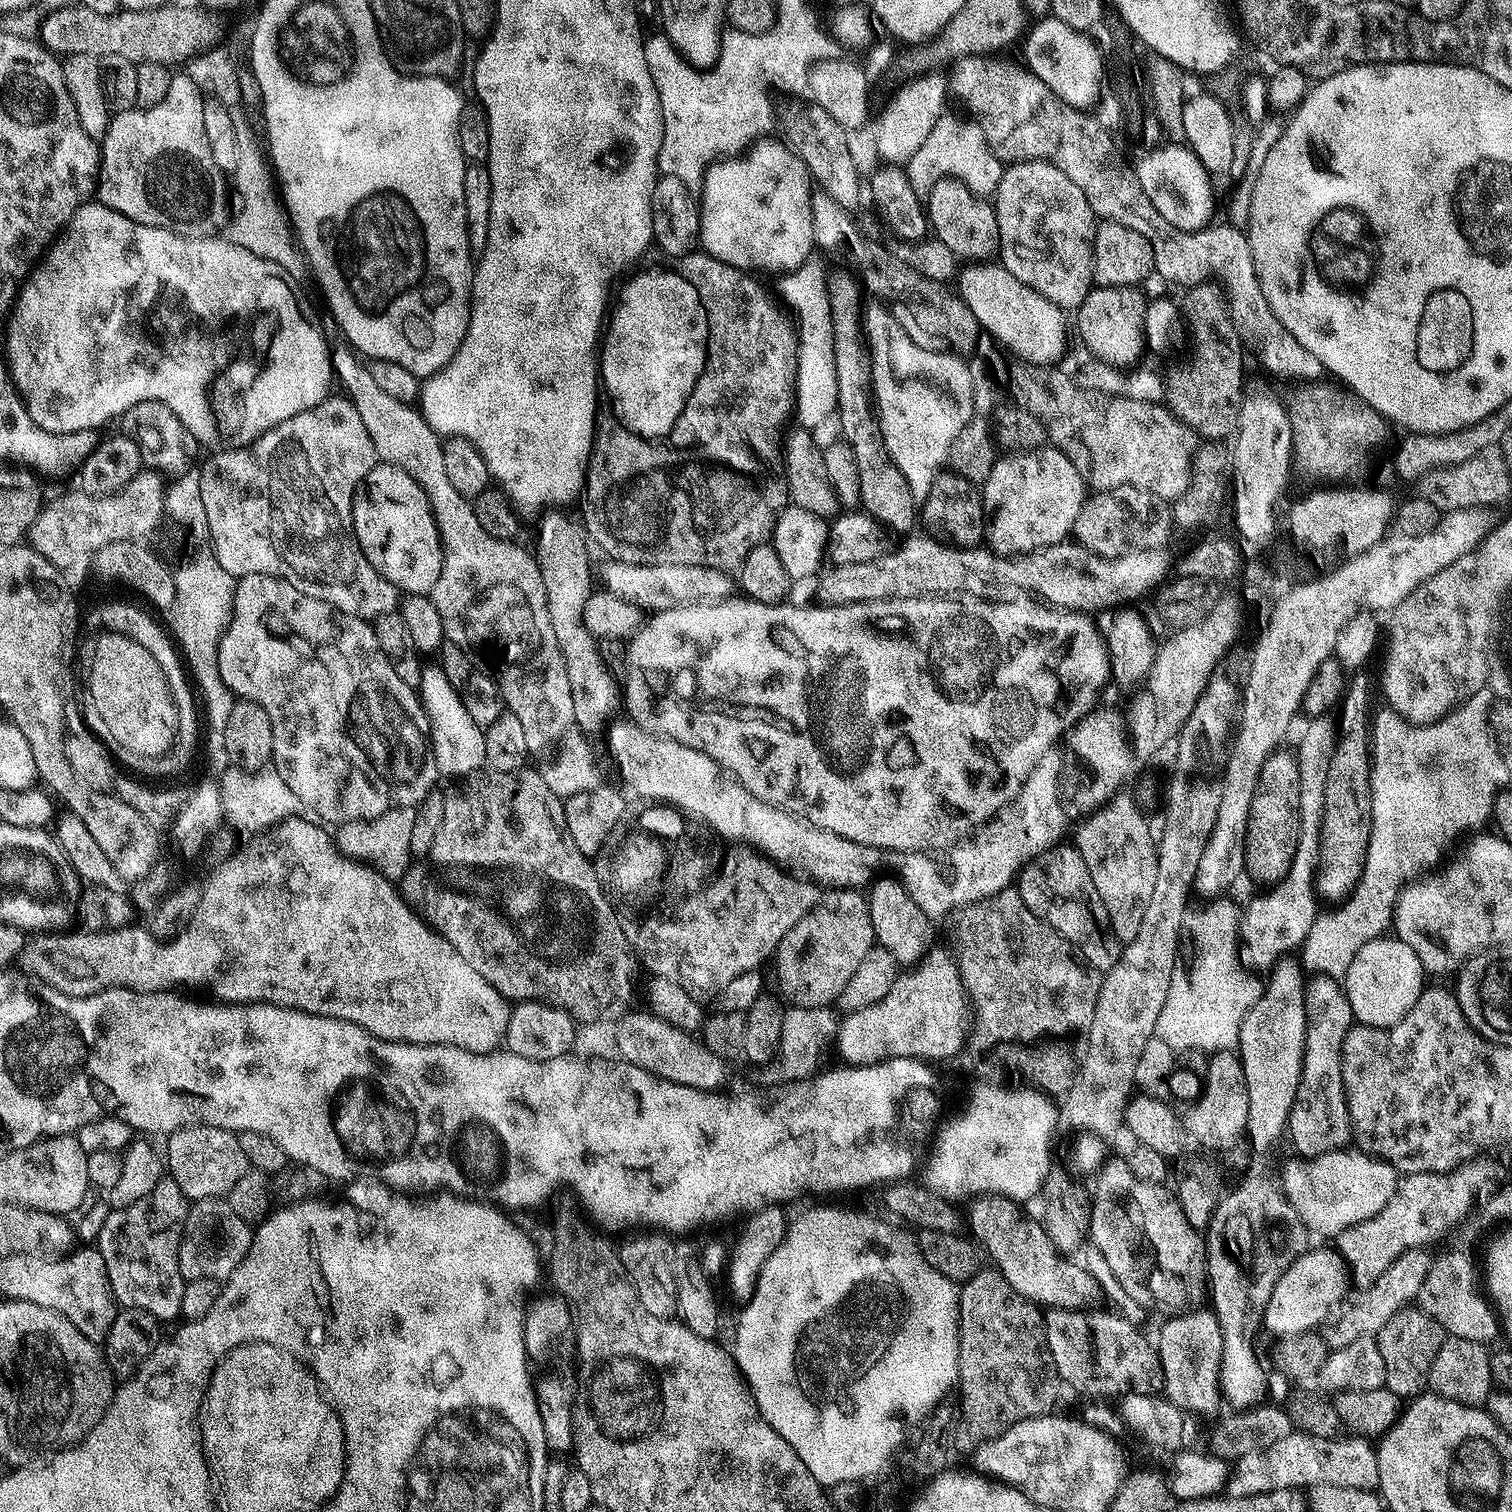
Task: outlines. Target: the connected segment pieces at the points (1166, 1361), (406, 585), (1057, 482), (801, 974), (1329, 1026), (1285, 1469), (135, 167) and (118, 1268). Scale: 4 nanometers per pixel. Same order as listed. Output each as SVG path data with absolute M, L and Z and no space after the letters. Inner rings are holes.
M1189 1310L1165 1320L1168 1321L1160 1328L1160 1340L1155 1341L1164 1371L1163 1395L1189 1417L1201 1416L1209 1422L1215 1421L1222 1409L1222 1330L1218 1326L1218 1318L1211 1310Z
M377 462L352 500L352 525L366 558L401 593L431 593L442 570L442 546L432 507L418 482L393 464Z
M1051 446L1037 448L1035 452L1020 450L1004 455L997 459L982 485L987 547L999 556L1020 556L1023 552L1038 552L1067 541L1086 499L1086 485L1078 470L1074 470L1074 462Z
M851 888L825 891L817 899L816 905L784 935L775 950L774 965L776 964L776 976L780 979L780 988L784 991L783 999L788 999L787 1003L797 1008L827 1008L835 1005L846 982L854 978L854 970L858 970L862 958L866 958L866 954L875 944L876 935L870 922L865 893Z
M1316 974L1316 977L1307 981L1304 990L1304 1005L1306 1006L1306 1026L1305 1038L1304 1038L1304 1057L1302 1058L1302 1072L1300 1074L1300 1081L1298 1082L1298 1092L1294 1098L1294 1106L1290 1110L1288 1115L1288 1127L1286 1129L1287 1139L1292 1139L1292 1144L1297 1148L1299 1155L1304 1158L1311 1158L1314 1156L1321 1156L1324 1152L1335 1152L1343 1149L1344 1144L1353 1139L1352 1135L1352 1123L1350 1122L1350 1114L1348 1113L1348 1103L1346 1102L1346 1094L1344 1093L1344 1083L1342 1082L1342 1046L1344 1045L1344 1039L1346 1034L1352 1028L1354 1023L1354 1017L1352 1014L1350 1002L1347 1000L1347 994L1344 992L1344 985L1337 977L1325 976L1323 974Z
M1294 1430L1286 1438L1282 1438L1282 1442L1274 1442L1274 1446L1266 1446L1235 1461L1226 1489L1227 1495L1246 1498L1274 1490L1307 1490L1319 1484L1350 1486L1350 1490L1367 1492L1379 1489L1376 1448L1359 1436L1348 1434L1343 1438L1345 1440L1318 1438Z
M187 74L173 75L170 82L170 90L158 106L149 108L132 108L129 112L117 112L108 121L108 129L102 141L102 167L98 181L98 200L108 208L118 210L126 218L130 218L139 224L154 226L155 228L171 228L172 231L180 233L181 236L216 236L217 233L228 224L228 188L224 185L225 169L218 166L214 154L210 152L210 142L206 140L206 129L202 126L202 106L206 103L205 93L201 92L199 86L192 81Z
M165 1178L154 1186L154 1190L150 1190L150 1194L146 1194L146 1198L125 1208L109 1211L98 1237L98 1250L106 1262L112 1293L123 1307L146 1310L161 1322L180 1316L182 1290L186 1283L180 1269L180 1243L184 1237L189 1207L188 1196L180 1189L178 1182Z

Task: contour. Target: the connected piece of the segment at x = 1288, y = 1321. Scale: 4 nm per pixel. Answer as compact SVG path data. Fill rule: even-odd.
M1331 1247L1315 1248L1303 1252L1285 1270L1282 1278L1278 1278L1278 1286L1274 1286L1274 1294L1270 1294L1270 1302L1264 1311L1263 1327L1269 1328L1276 1336L1297 1336L1319 1329L1326 1314L1330 1314L1333 1306L1350 1291L1350 1269L1339 1251Z

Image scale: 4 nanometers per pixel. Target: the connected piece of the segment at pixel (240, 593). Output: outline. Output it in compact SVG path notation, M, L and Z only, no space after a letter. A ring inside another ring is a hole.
M246 574L236 581L232 621L229 622L218 648L218 668L224 685L230 689L233 697L241 700L253 700L270 714L270 726L274 734L272 759L270 761L275 775L299 798L305 809L309 808L313 817L319 818L325 825L339 826L355 820L378 818L388 808L411 808L419 805L433 787L434 768L430 763L430 729L428 715L420 704L417 689L406 686L402 678L398 678L388 655L378 646L376 629L361 616L351 616L318 598L310 598L302 594L290 582L279 580L270 574Z

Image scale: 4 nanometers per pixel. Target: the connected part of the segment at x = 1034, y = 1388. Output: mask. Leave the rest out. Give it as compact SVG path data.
M984 1266L960 1288L960 1378L955 1447L971 1453L982 1444L998 1438L1010 1426L1023 1420L1047 1416L1060 1396L1062 1381L1050 1354L1044 1329L1044 1312L1022 1298L995 1267Z

